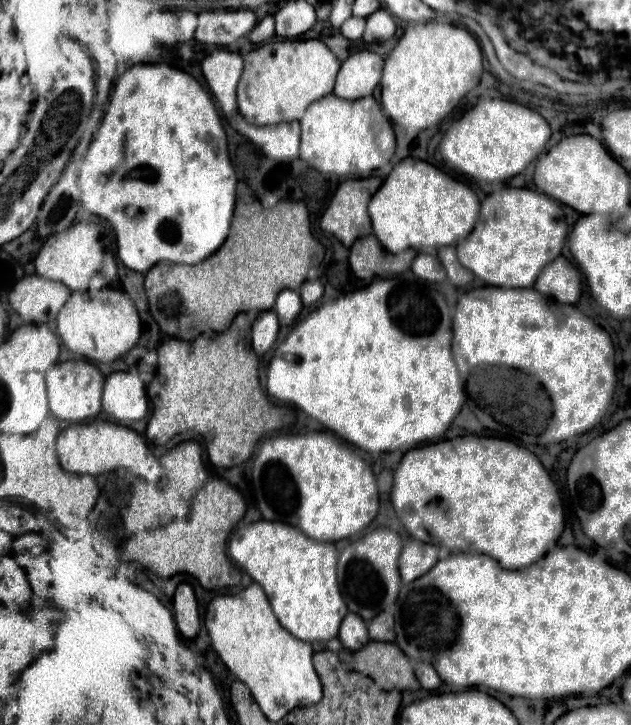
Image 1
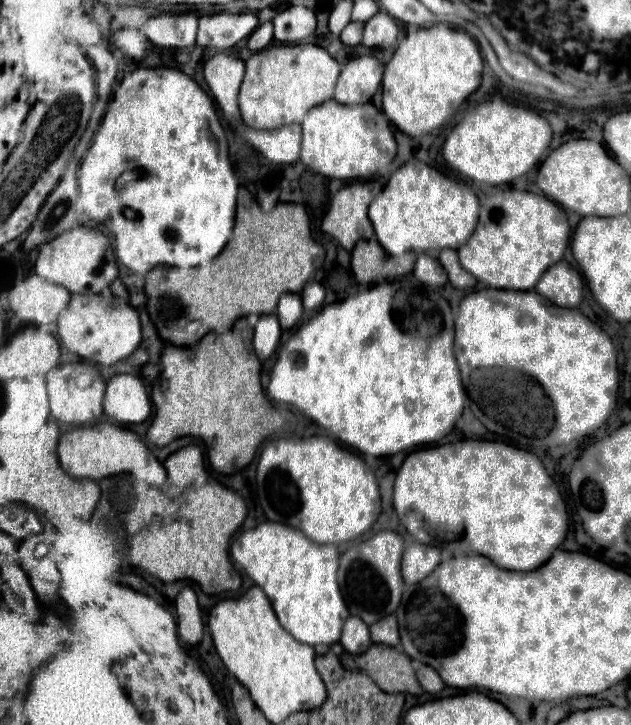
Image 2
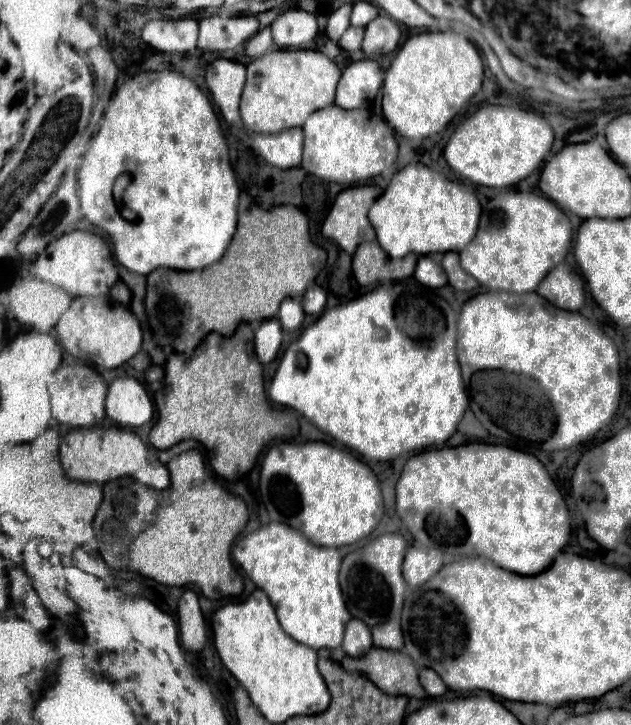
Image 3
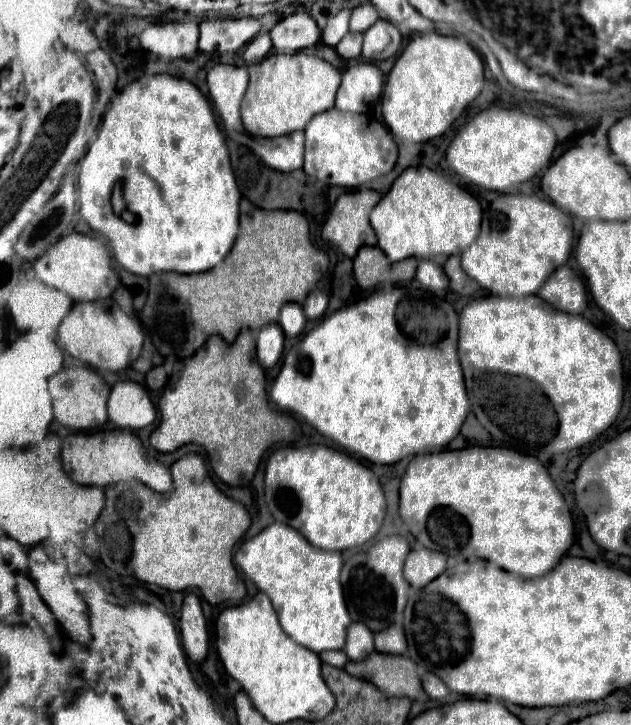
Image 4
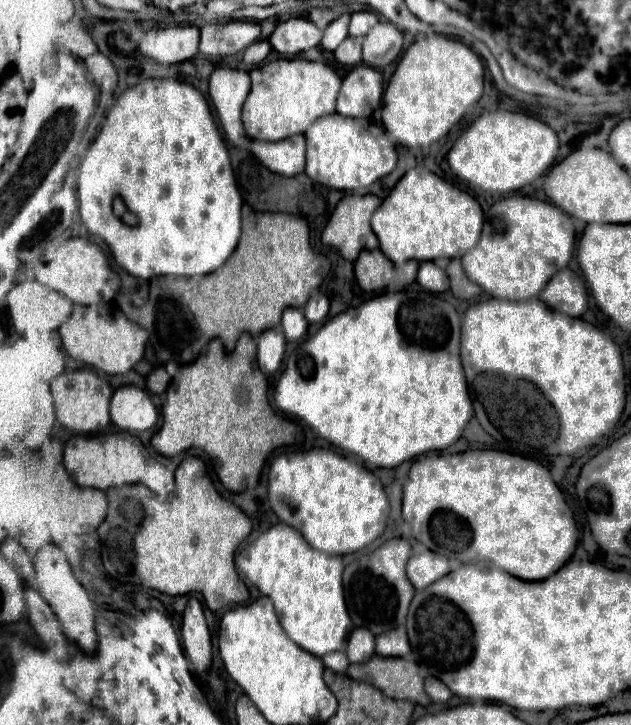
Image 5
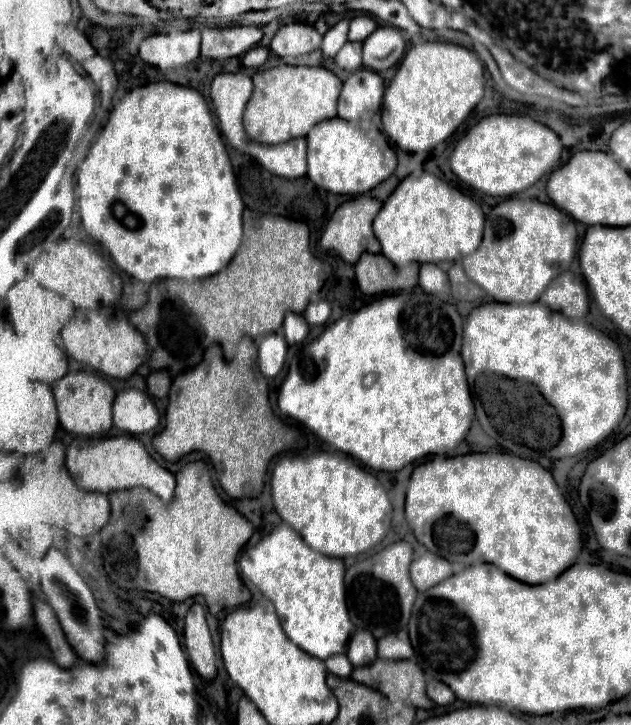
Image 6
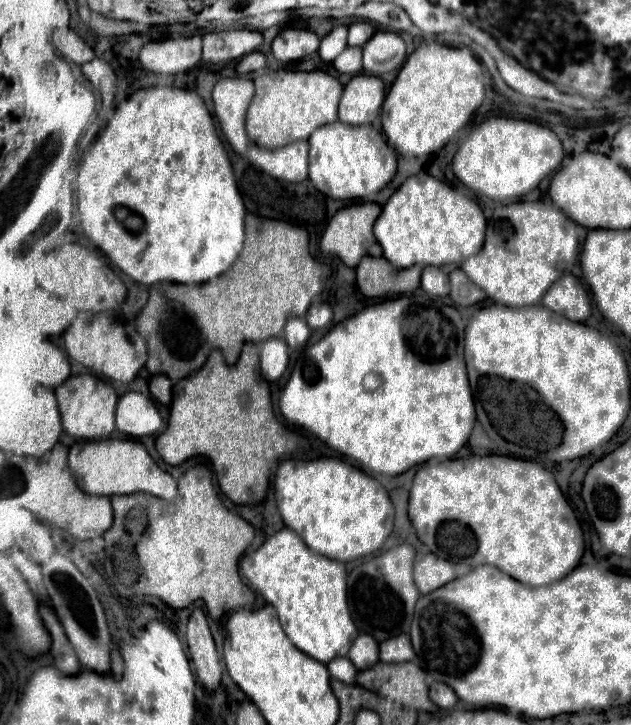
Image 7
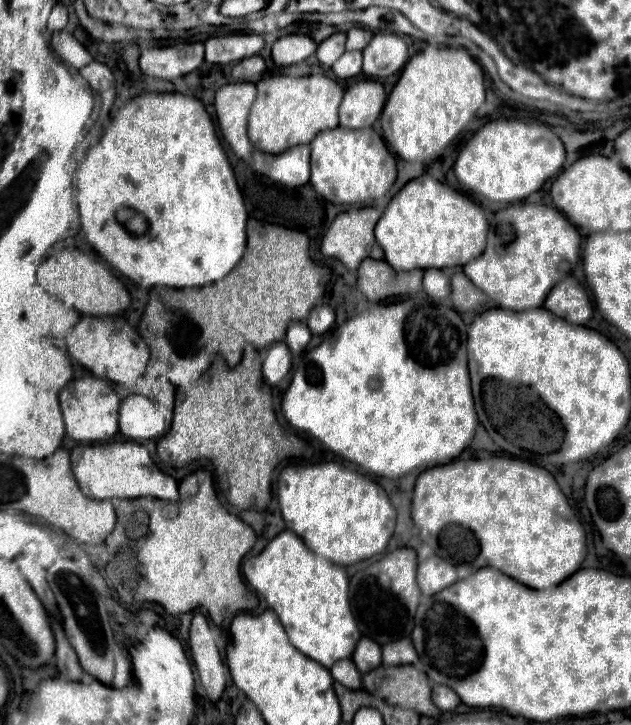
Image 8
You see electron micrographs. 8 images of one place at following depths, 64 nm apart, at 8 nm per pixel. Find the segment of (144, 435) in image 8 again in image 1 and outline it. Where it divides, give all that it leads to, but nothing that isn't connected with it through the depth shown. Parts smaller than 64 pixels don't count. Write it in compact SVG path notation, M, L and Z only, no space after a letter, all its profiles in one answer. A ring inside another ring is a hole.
M114 372L106 376L102 410L116 422L144 418L148 414L148 394L144 382L130 372Z

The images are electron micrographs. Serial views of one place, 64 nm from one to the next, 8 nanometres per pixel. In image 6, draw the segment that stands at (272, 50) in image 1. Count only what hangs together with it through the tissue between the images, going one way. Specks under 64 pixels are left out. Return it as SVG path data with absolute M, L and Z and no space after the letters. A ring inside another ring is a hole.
M276 66L272 70L256 72L254 94L244 110L244 128L250 140L260 144L282 144L296 136L306 136L318 122L336 118L336 104L342 82L326 68L316 66Z

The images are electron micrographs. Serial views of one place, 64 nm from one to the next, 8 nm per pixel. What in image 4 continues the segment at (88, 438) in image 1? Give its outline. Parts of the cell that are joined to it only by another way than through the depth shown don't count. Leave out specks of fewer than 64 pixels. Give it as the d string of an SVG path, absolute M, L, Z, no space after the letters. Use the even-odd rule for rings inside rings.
M98 432L92 436L72 434L62 440L62 466L76 484L106 488L124 480L140 480L154 492L170 492L172 476L166 466L148 458L140 438L132 432Z

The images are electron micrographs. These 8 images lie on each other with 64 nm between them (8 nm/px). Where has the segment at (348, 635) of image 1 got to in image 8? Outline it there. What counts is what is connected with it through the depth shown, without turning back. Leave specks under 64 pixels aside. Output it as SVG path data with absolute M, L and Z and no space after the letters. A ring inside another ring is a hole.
M368 636L360 638L360 644L356 644L356 652L352 654L352 662L360 672L370 672L382 666L382 646L374 640L368 640Z

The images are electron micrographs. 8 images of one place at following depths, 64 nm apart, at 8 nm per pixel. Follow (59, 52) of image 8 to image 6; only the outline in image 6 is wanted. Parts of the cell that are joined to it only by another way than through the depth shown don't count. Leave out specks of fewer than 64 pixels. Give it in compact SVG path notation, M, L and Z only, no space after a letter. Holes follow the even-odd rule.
M74 26L64 28L64 32L58 36L58 46L64 54L68 54L70 58L74 58L76 62L84 62L86 58L92 58L96 52L90 46L90 42L86 40L86 36L82 32L78 32Z

